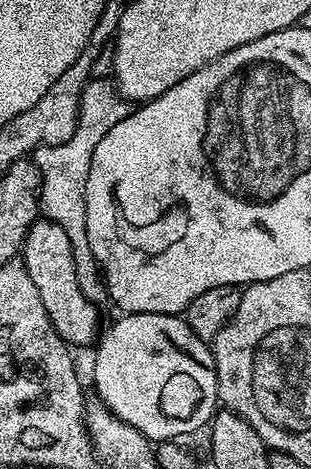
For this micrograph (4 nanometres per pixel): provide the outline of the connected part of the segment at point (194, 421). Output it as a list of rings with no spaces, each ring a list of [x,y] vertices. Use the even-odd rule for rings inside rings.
[[[127,313],[97,338],[94,353],[94,389],[100,400],[124,423],[136,427],[151,443],[186,439],[197,429],[205,430],[219,408],[218,371],[214,350],[188,327],[181,316],[172,313]]]

